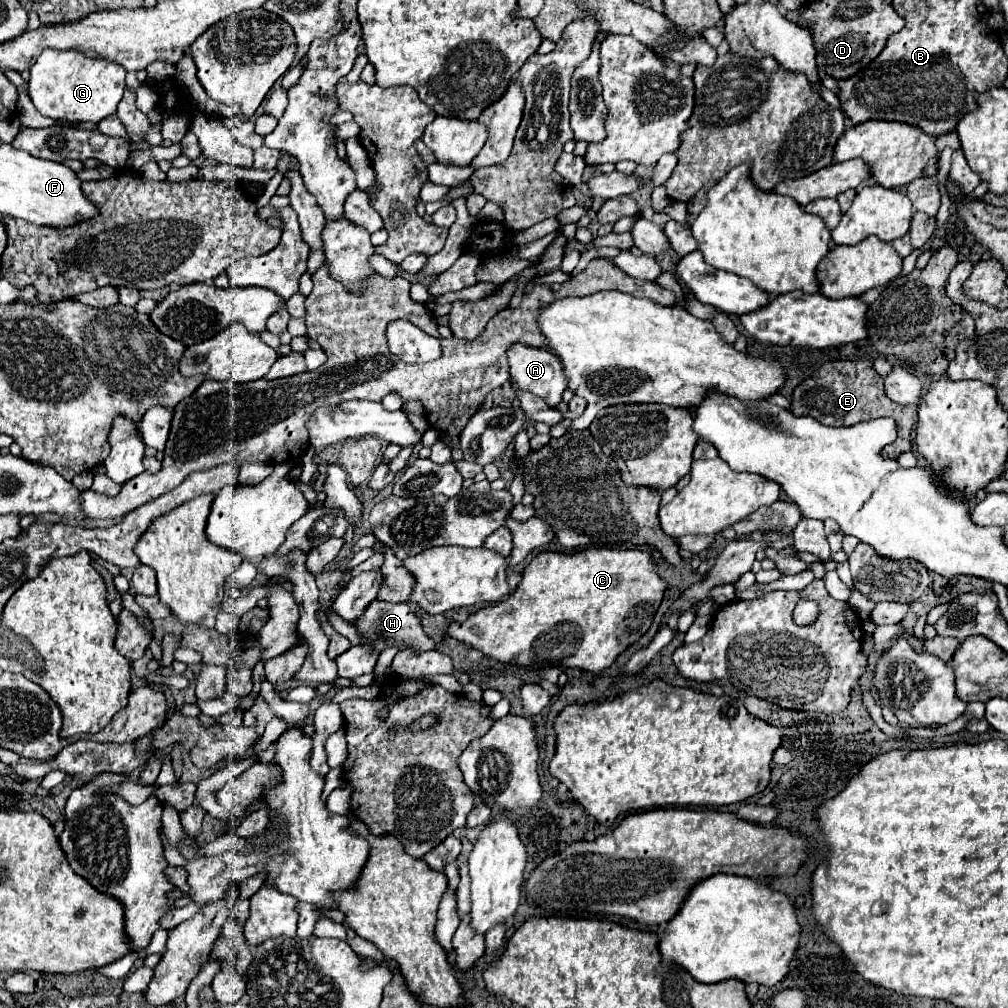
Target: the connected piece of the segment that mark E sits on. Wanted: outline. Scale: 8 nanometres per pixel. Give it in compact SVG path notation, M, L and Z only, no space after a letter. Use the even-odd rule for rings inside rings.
M830 361L824 363L812 377L804 379L792 395L794 415L810 415L822 425L850 427L876 417L894 417L898 423L898 439L884 447L884 455L896 459L900 453L912 451L912 427L916 423L918 405L898 405L884 393L884 381L874 371L872 361Z

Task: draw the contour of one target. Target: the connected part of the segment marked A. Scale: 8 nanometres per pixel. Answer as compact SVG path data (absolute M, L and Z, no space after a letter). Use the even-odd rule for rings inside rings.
M512 345L510 353L510 385L530 391L542 397L550 407L562 401L566 387L566 375L562 375L562 363L546 349L532 349L526 345Z

